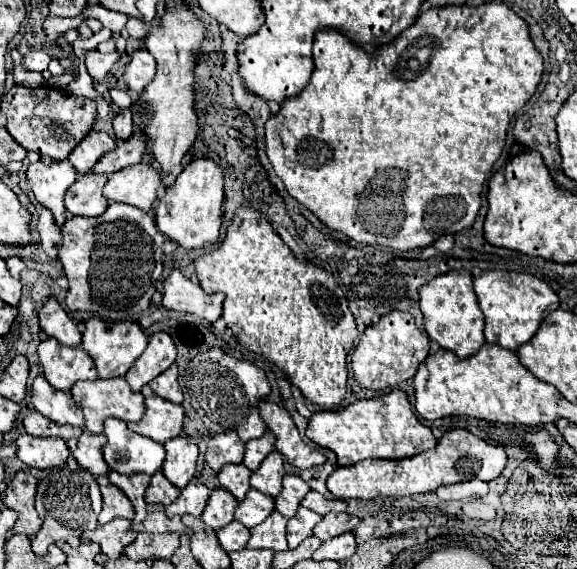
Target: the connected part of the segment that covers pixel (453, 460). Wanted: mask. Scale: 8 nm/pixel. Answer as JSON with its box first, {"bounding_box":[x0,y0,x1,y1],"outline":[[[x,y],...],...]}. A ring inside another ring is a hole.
{"bounding_box":[327,428,507,500],"outline":[[[457,428],[457,430],[447,430],[445,438],[441,438],[439,444],[429,452],[421,452],[401,460],[363,460],[363,462],[357,462],[355,466],[337,468],[327,478],[327,488],[333,496],[341,500],[347,500],[347,498],[369,500],[379,496],[413,496],[413,494],[433,492],[443,484],[467,482],[471,478],[479,478],[485,482],[493,480],[503,472],[505,464],[507,464],[507,454],[503,446],[491,446],[485,440],[473,436],[471,432]]]}

